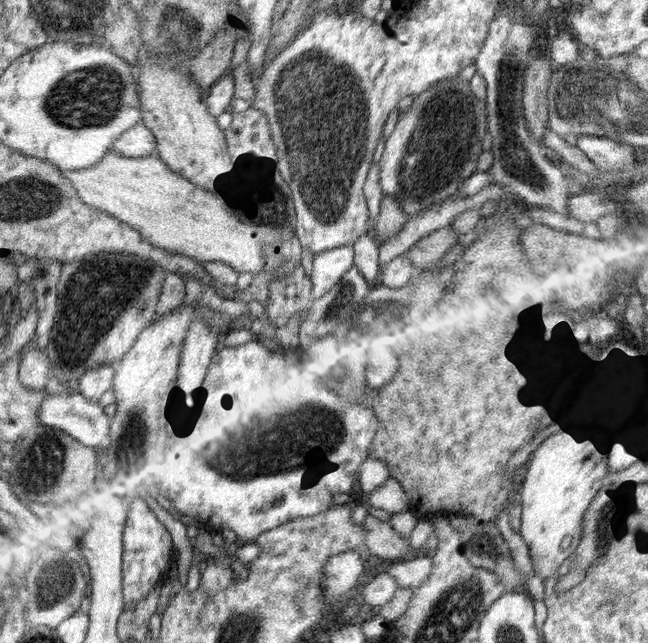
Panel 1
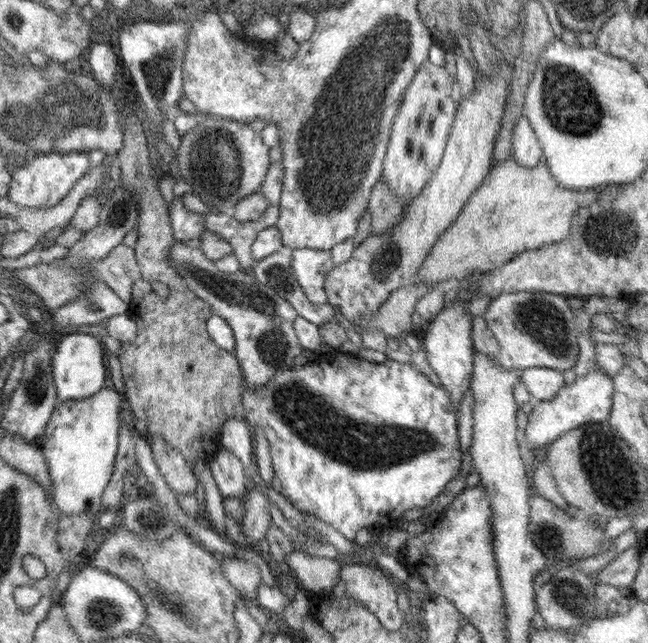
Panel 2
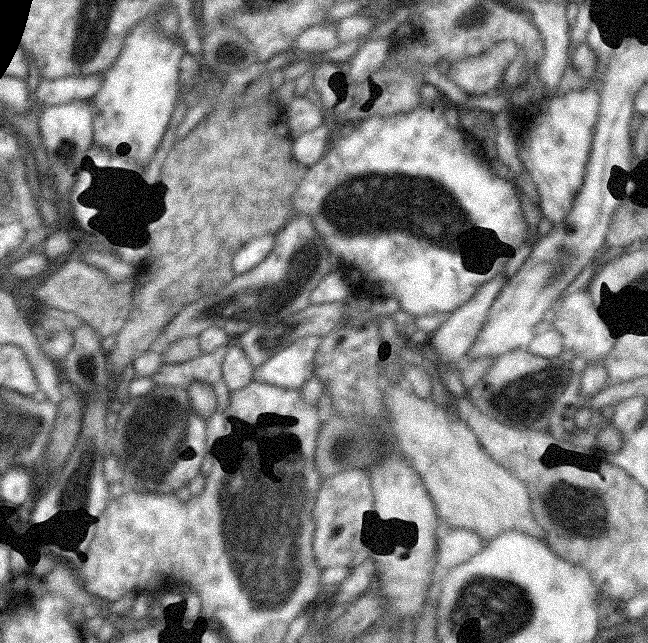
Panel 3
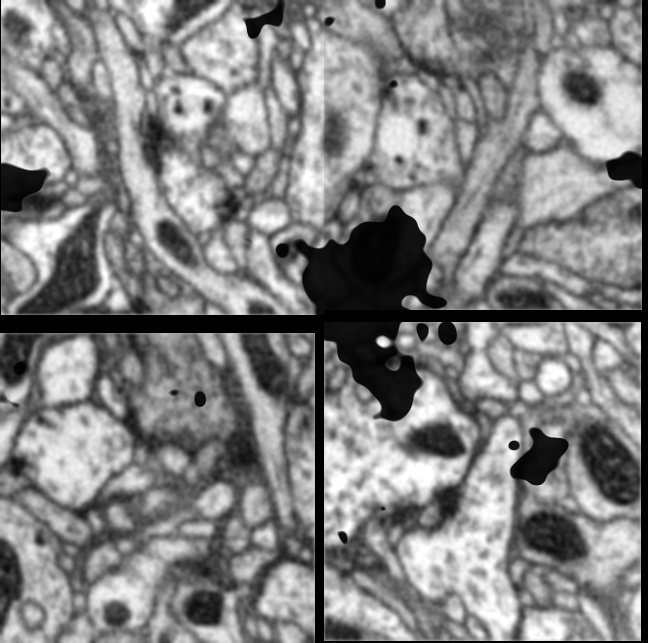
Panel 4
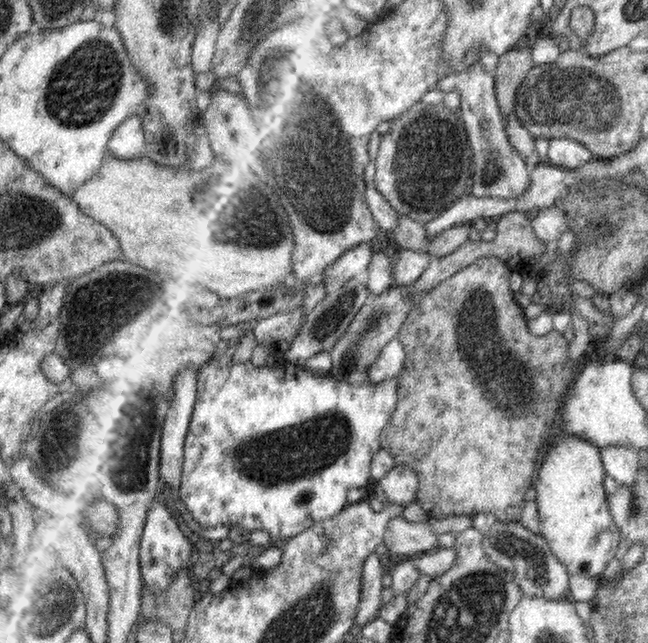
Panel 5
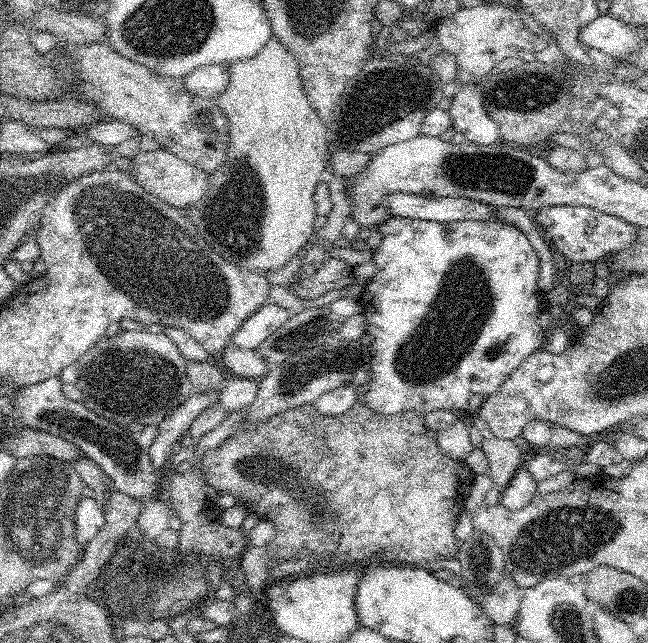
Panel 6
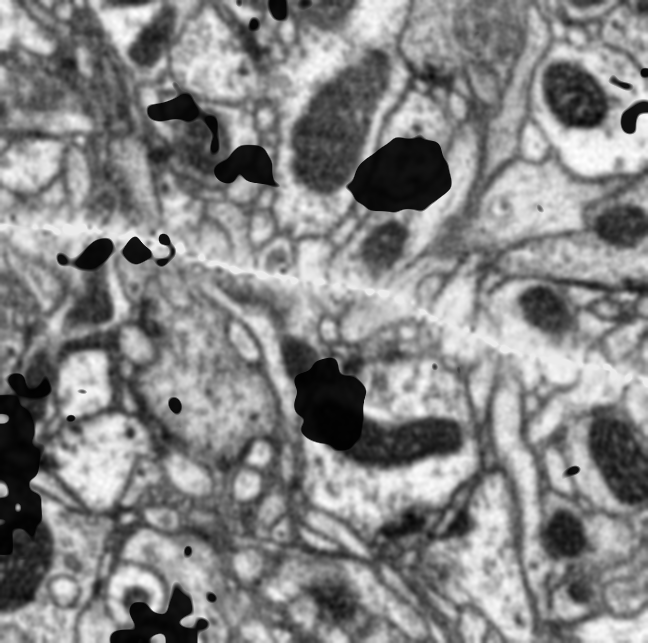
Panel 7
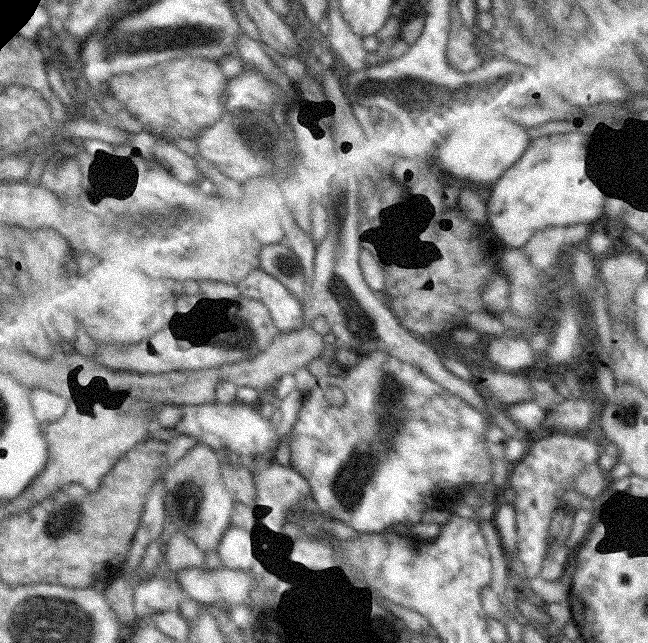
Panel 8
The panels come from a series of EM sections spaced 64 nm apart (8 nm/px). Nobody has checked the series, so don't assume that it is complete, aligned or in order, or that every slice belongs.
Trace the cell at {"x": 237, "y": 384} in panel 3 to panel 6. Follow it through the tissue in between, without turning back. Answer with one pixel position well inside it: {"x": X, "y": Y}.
{"x": 243, "y": 362}

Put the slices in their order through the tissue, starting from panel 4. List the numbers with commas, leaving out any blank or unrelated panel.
4, 8, 7, 2, 3, 1, 6, 5

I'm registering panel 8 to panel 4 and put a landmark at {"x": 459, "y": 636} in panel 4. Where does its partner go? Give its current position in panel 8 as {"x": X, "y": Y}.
{"x": 505, "y": 616}

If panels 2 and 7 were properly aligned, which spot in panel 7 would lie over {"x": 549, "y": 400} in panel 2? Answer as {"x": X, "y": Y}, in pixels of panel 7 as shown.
{"x": 562, "y": 386}

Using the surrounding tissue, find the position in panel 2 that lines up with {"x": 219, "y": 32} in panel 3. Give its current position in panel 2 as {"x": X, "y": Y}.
{"x": 126, "y": 542}

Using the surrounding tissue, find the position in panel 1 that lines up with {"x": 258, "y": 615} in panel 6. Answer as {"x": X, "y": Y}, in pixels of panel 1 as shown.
{"x": 643, "y": 344}

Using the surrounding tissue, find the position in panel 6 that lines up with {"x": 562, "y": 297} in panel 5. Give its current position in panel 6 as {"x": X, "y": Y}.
{"x": 229, "y": 547}

